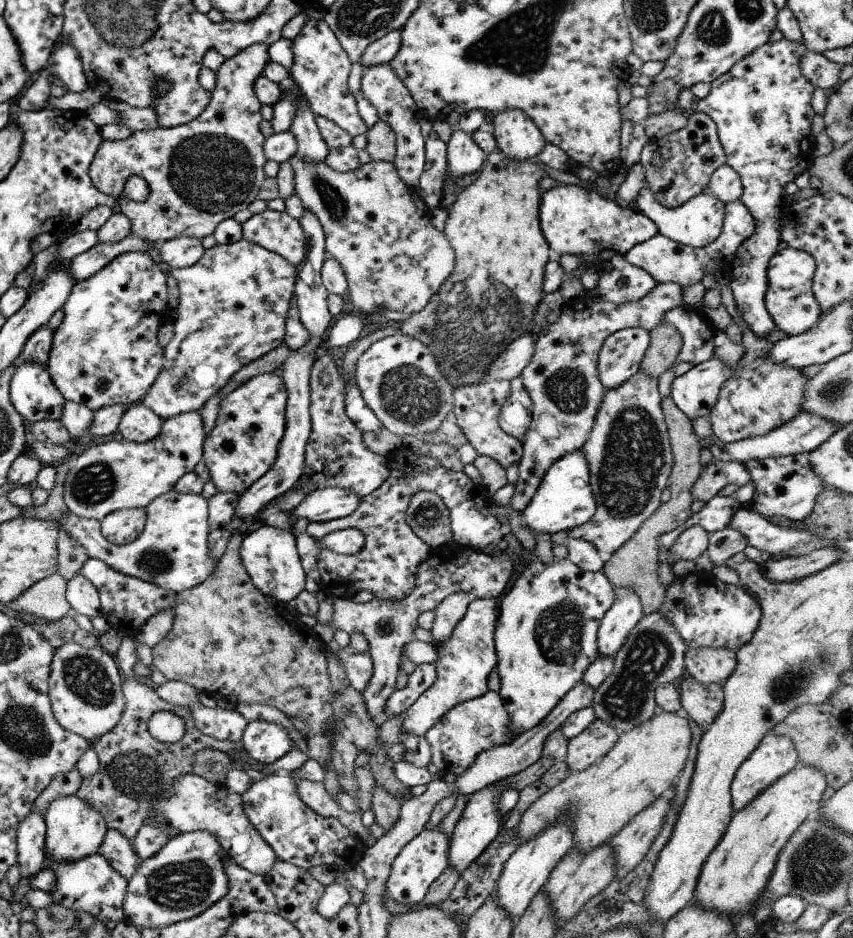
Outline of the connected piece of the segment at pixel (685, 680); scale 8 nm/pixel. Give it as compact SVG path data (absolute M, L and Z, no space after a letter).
M685 675L679 682L679 689L682 713L706 730L723 709L725 696L722 685L705 685Z

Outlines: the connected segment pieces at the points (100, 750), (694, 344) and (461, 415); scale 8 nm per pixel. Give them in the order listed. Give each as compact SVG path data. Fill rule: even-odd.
M128 676L123 682L123 695L125 698L125 709L121 719L117 725L99 737L96 741L91 742L92 748L95 749L99 760L99 769L96 774L82 780L82 786L78 789L75 796L87 802L102 815L108 829L117 830L125 836L130 842L134 840L136 833L140 827L145 824L147 819L154 818L156 823L168 824L166 818L160 815L155 816L153 807L154 802L167 799L169 791L172 791L172 785L178 777L193 774L193 762L197 752L202 749L216 749L217 751L225 752L235 763L245 765L245 761L241 759L240 754L245 751L244 748L239 748L239 744L228 740L218 740L214 737L205 735L197 729L194 717L191 713L191 708L181 707L180 705L172 704L162 700L154 689L148 684L136 681L133 676ZM156 711L174 711L178 716L184 719L186 732L184 736L175 743L164 744L157 741L148 730L148 721Z
M684 303L669 310L663 320L673 324L683 338L679 361L697 365L713 358L713 340L718 330L704 320L700 307L693 308Z
M491 381L460 386L453 391L452 412L467 442L477 450L479 455L486 455L497 460L505 469L511 464L519 464L523 455L523 443L506 434L499 425L499 414L507 401L510 389L511 381Z

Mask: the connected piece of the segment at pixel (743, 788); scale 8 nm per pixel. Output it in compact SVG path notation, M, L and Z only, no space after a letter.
M768 731L760 744L752 751L752 754L749 754L748 758L738 767L731 781L733 814L746 805L750 805L760 792L792 770L798 761L799 756L792 739L789 736L777 735Z

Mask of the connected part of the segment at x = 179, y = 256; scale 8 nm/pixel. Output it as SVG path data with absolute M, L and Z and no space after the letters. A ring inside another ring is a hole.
M179 236L158 246L162 262L172 269L181 269L196 264L204 254L204 247L199 238Z

